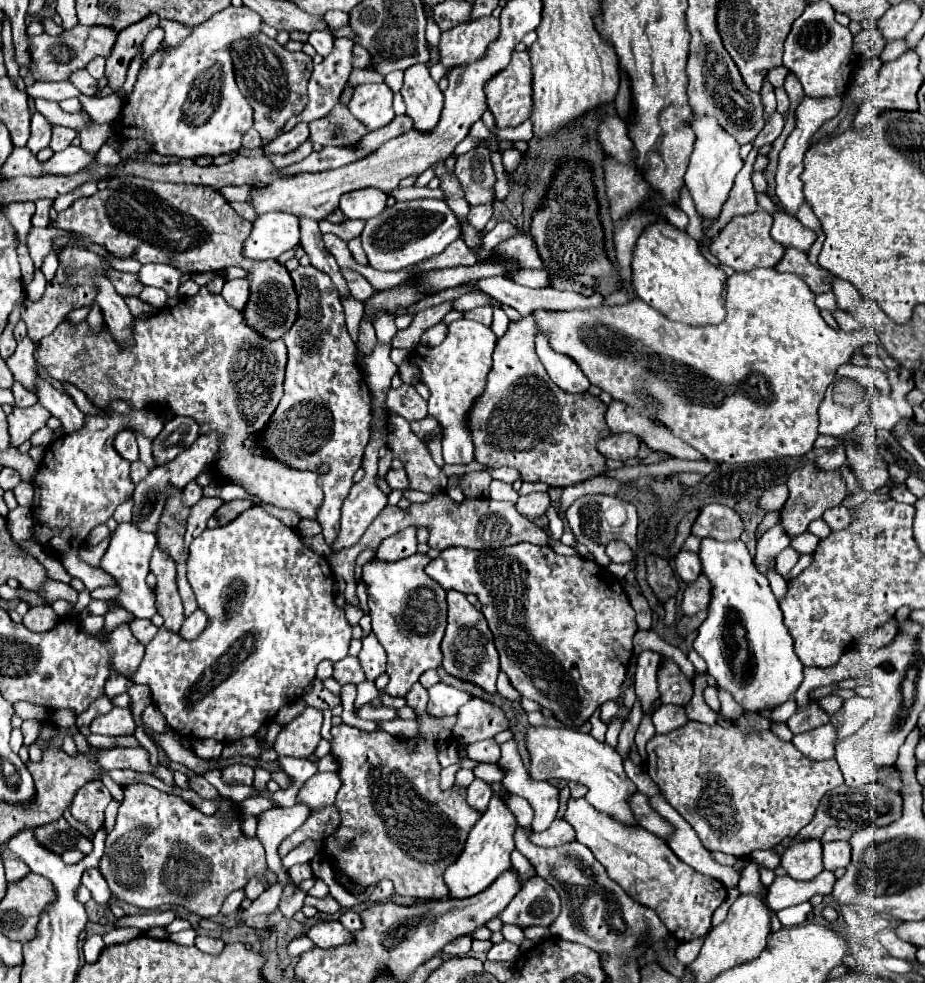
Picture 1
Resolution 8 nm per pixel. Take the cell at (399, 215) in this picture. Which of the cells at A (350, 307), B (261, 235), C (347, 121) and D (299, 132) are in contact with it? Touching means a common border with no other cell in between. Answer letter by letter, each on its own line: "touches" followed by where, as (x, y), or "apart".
A: apart
B: apart
C: apart
D: apart

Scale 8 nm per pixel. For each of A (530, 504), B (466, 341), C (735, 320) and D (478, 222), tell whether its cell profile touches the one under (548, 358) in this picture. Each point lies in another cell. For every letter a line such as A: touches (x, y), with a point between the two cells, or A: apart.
A: apart
B: apart
C: touches (568, 355)
D: apart

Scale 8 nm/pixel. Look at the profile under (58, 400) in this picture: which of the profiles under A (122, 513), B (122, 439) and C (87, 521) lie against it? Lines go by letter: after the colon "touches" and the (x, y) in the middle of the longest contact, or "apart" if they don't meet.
A: apart
B: apart
C: touches (78, 428)

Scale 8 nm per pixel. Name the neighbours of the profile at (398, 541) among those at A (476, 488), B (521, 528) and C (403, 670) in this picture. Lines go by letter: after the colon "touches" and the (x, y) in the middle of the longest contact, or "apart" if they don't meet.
A: apart
B: touches (394, 533)
C: touches (394, 561)

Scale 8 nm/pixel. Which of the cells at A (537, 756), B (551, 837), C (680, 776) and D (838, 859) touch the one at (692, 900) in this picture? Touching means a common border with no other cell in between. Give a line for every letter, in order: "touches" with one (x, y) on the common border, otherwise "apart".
A: touches (609, 815)
B: touches (572, 826)
C: apart
D: apart

